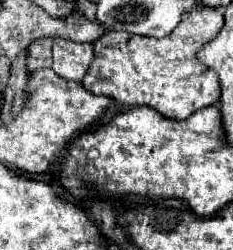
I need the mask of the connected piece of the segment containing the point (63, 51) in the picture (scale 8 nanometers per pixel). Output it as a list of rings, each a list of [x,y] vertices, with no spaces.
[[[54,39],[52,45],[52,69],[66,81],[82,81],[84,73],[92,63],[92,45],[90,43],[74,43],[66,39]]]

